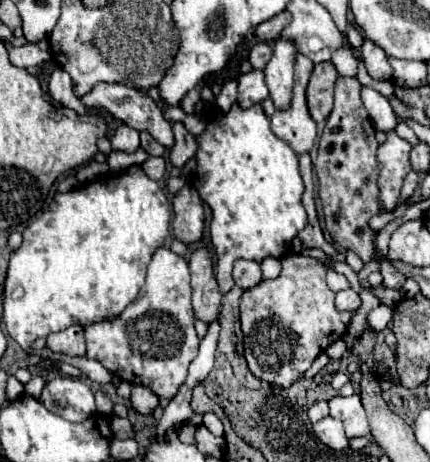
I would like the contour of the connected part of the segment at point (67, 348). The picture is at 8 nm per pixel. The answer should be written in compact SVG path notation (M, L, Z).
M73 324L61 332L53 332L47 336L47 348L55 354L65 356L85 356L85 336L83 326Z

